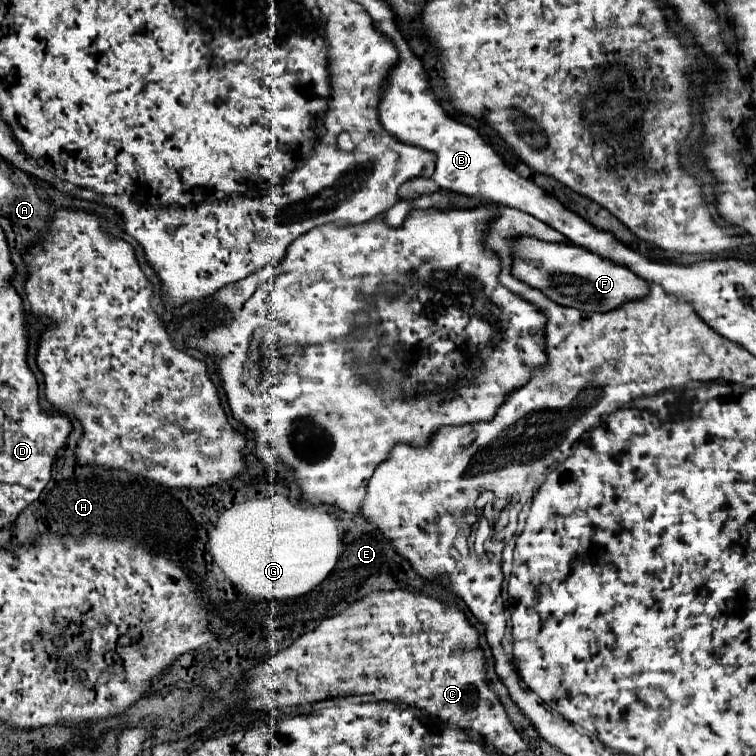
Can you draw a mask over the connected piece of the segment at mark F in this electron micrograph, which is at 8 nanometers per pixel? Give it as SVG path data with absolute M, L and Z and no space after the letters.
M517 238L513 252L515 278L527 282L533 288L539 288L561 306L571 306L583 312L607 312L619 308L619 304L641 300L649 294L647 282L643 282L631 270L607 262L605 258L579 246L549 244L535 238Z

